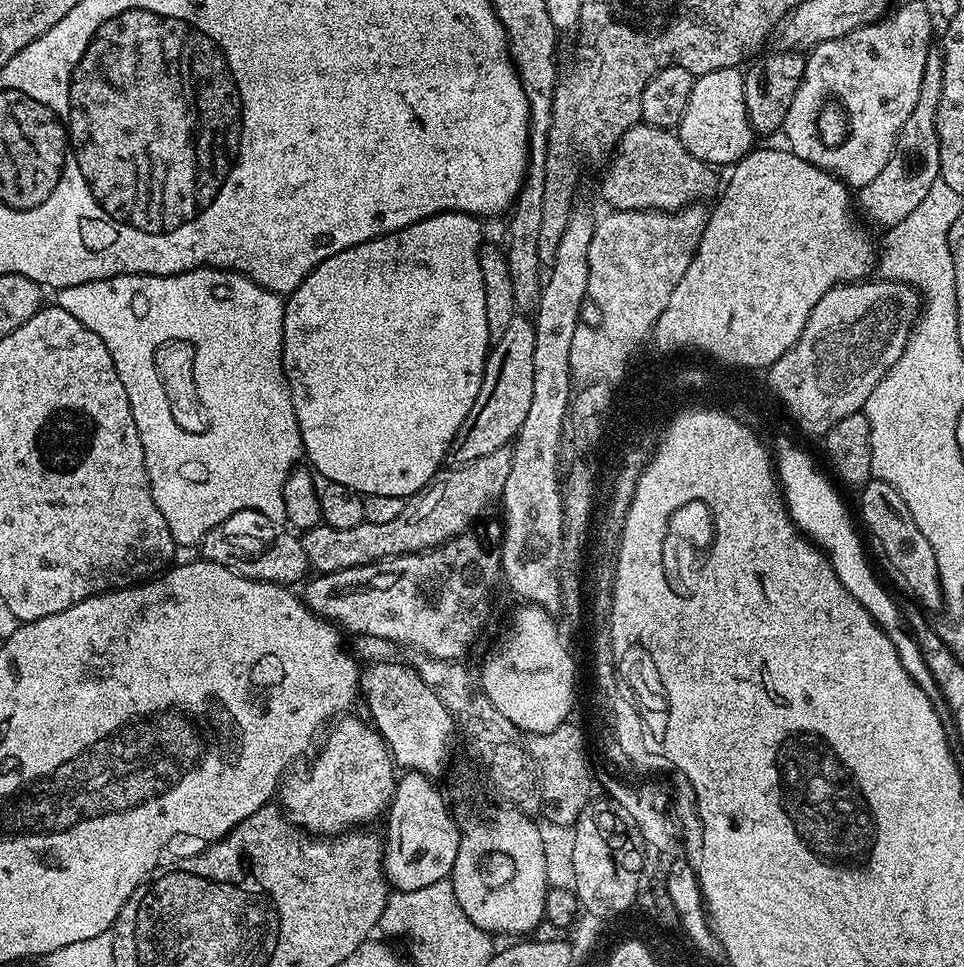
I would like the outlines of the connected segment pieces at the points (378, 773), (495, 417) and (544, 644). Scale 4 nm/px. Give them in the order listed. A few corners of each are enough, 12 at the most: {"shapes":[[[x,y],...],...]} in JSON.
{"shapes":[[[341,715],[278,800],[321,838],[381,819],[398,769],[367,719]],[[534,323],[490,348],[453,465],[516,439],[534,391]],[[525,603],[478,674],[521,733],[565,723],[578,667]]]}

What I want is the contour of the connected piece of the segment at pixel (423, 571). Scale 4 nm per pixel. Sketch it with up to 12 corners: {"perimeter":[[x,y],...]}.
{"perimeter":[[472,535],[313,575],[345,633],[463,661],[499,551]]}

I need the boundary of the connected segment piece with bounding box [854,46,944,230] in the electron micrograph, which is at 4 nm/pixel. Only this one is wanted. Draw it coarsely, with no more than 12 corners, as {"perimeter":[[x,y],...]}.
{"perimeter":[[944,54],[922,90],[890,162],[855,193],[869,225],[893,228],[940,179],[936,111]]}

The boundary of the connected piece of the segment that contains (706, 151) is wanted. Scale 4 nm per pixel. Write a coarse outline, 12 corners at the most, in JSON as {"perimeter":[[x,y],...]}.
{"perimeter":[[744,72],[693,79],[678,135],[713,166],[752,151]]}

